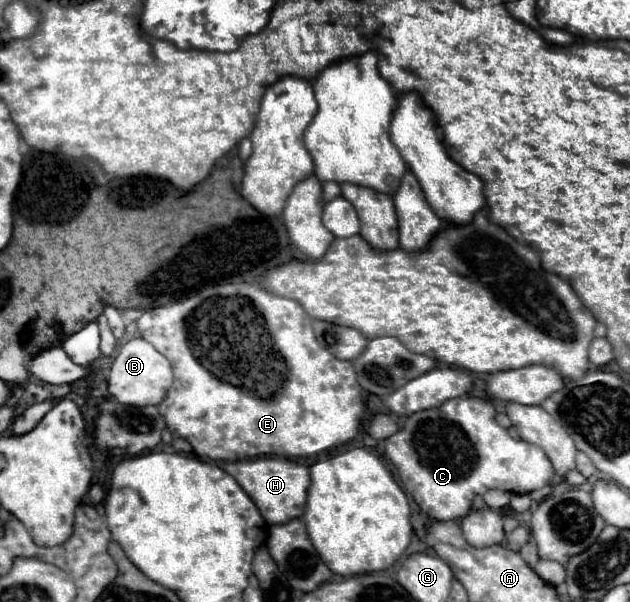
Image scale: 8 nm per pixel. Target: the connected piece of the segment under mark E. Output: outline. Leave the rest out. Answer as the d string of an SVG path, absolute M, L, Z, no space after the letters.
M238 283L238 285L216 285L216 287L204 287L204 291L198 291L196 295L176 301L166 307L156 307L148 309L142 313L138 319L138 331L140 335L152 343L170 363L174 369L174 383L164 401L158 405L160 415L166 419L166 425L170 433L176 437L186 439L198 457L208 457L214 461L236 461L236 459L246 459L246 457L256 457L256 455L278 455L278 457L308 457L308 455L318 455L322 451L328 451L332 447L344 445L352 441L362 423L364 415L364 403L362 403L362 387L356 381L356 371L350 361L336 359L328 349L320 347L314 331L310 327L308 313L296 303L294 299L280 297L276 293L266 291L262 285L256 283Z

